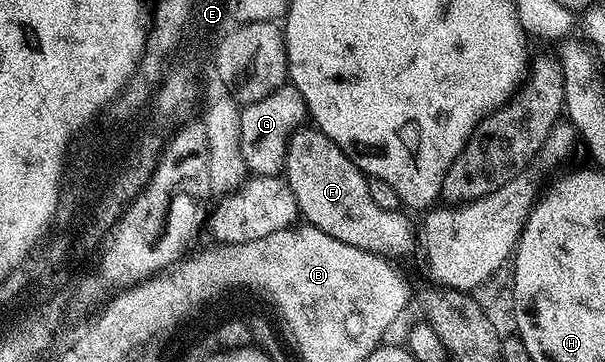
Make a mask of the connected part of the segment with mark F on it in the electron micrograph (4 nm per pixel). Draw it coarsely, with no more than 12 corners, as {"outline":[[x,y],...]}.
{"outline":[[315,126],[289,140],[283,175],[300,219],[357,248],[404,211]]}

